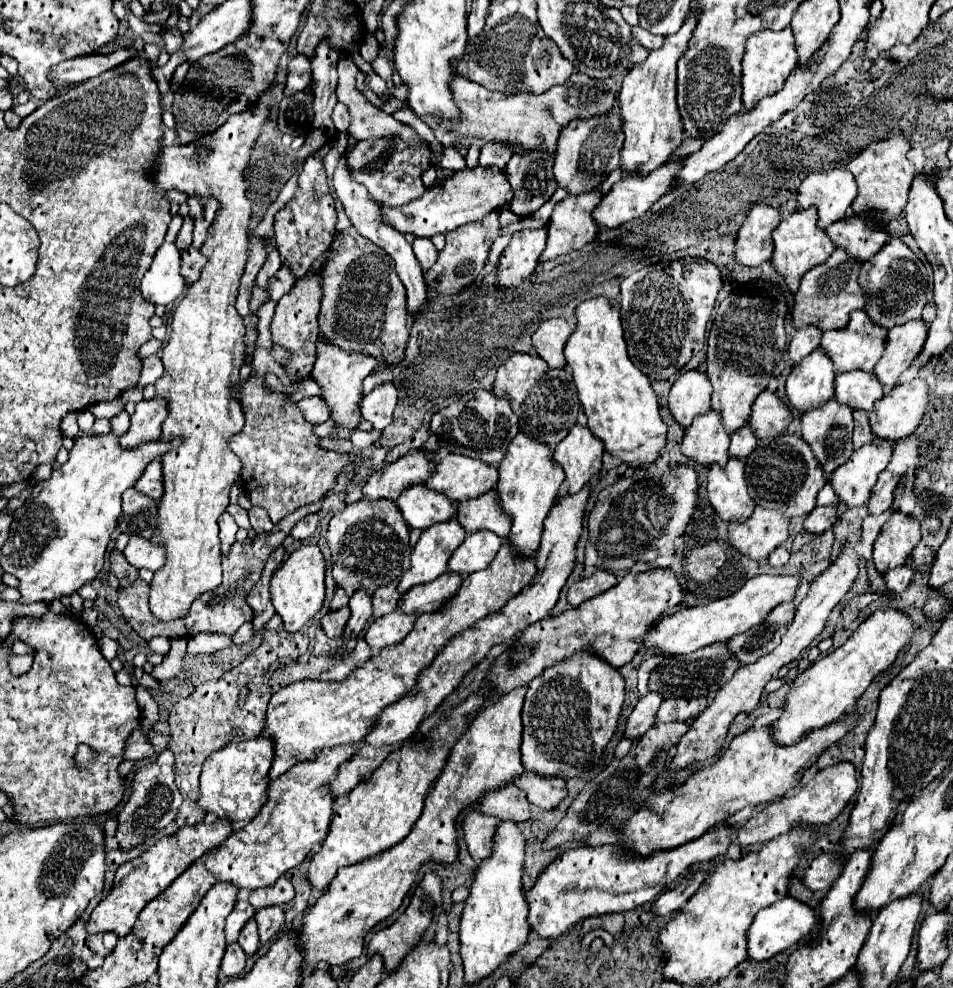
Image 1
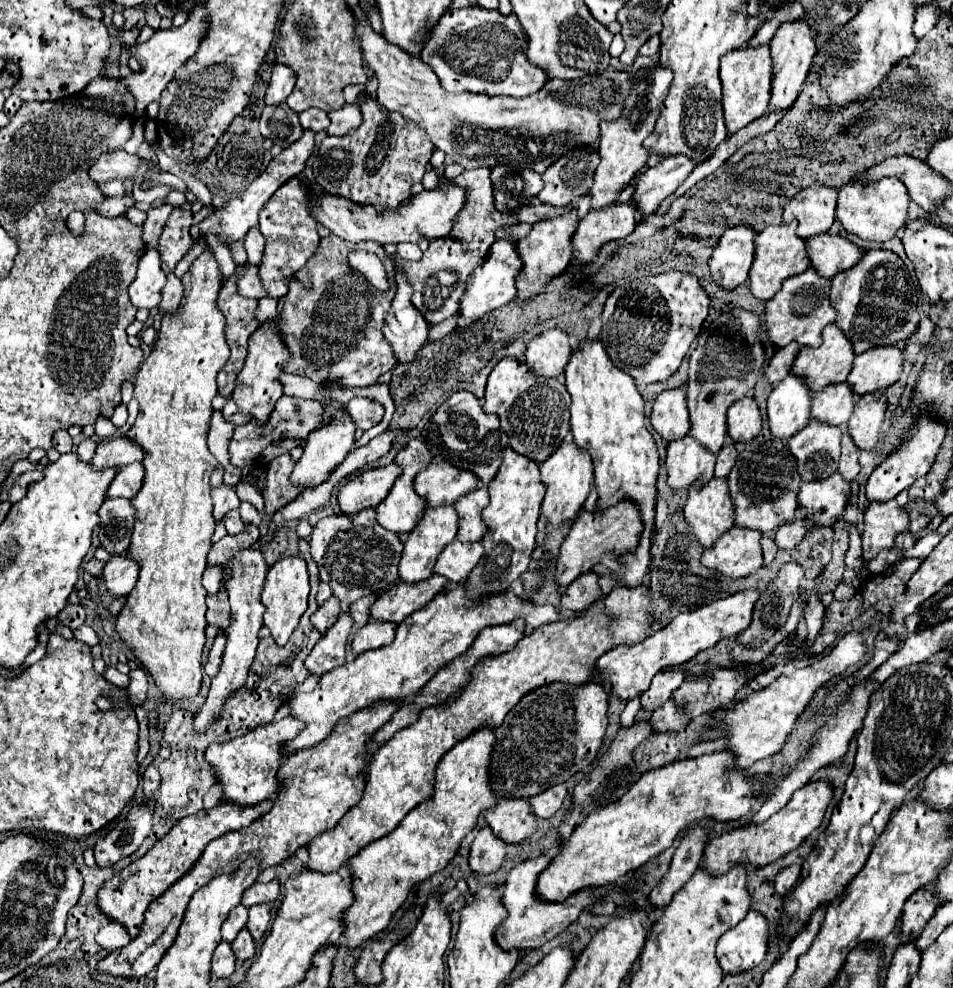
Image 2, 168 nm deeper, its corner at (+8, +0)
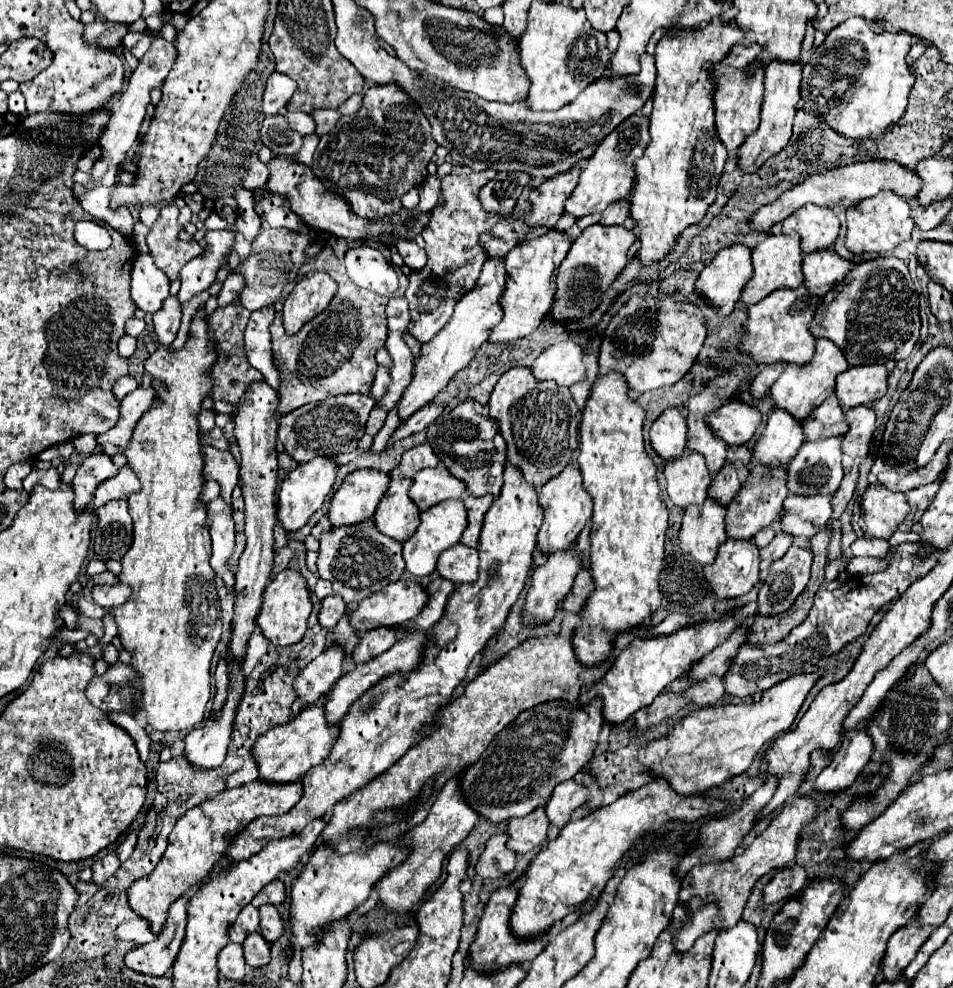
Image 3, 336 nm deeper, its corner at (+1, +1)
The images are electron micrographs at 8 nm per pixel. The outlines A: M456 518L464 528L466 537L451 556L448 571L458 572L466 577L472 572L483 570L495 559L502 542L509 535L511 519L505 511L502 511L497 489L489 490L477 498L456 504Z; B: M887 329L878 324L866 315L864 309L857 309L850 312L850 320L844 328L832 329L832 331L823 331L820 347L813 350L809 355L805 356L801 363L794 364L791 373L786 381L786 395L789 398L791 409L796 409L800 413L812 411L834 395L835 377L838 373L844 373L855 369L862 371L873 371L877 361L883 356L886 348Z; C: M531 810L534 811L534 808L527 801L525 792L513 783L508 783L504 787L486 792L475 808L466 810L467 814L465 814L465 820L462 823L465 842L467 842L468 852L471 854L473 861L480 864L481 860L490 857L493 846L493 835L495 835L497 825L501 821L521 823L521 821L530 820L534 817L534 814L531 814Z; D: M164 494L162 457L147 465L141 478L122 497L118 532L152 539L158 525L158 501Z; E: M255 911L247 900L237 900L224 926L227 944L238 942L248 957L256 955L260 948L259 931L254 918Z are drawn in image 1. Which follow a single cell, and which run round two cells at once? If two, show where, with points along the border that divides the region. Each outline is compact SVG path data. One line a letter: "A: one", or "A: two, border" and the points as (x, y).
A: two, border (466, 534), (476, 529), (485, 528), (503, 539)
B: two, border (819, 347), (828, 354), (834, 368), (838, 372)
C: two, border (476, 806), (486, 815), (492, 815), (502, 820)
D: two, border (133, 487), (145, 494), (157, 501)
E: two, border (253, 918), (251, 917), (242, 926), (237, 941)

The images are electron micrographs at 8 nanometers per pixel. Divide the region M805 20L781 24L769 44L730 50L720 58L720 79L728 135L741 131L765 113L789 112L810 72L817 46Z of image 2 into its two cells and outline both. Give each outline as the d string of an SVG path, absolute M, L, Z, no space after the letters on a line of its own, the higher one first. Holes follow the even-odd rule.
M805 20L783 23L769 42L773 77L767 113L779 112L779 110L789 112L792 109L801 86L806 82L810 66L818 50L811 36L811 30Z
M768 44L756 48L741 47L737 50L730 50L720 58L721 105L728 135L741 131L767 113L772 77L772 56L770 56Z

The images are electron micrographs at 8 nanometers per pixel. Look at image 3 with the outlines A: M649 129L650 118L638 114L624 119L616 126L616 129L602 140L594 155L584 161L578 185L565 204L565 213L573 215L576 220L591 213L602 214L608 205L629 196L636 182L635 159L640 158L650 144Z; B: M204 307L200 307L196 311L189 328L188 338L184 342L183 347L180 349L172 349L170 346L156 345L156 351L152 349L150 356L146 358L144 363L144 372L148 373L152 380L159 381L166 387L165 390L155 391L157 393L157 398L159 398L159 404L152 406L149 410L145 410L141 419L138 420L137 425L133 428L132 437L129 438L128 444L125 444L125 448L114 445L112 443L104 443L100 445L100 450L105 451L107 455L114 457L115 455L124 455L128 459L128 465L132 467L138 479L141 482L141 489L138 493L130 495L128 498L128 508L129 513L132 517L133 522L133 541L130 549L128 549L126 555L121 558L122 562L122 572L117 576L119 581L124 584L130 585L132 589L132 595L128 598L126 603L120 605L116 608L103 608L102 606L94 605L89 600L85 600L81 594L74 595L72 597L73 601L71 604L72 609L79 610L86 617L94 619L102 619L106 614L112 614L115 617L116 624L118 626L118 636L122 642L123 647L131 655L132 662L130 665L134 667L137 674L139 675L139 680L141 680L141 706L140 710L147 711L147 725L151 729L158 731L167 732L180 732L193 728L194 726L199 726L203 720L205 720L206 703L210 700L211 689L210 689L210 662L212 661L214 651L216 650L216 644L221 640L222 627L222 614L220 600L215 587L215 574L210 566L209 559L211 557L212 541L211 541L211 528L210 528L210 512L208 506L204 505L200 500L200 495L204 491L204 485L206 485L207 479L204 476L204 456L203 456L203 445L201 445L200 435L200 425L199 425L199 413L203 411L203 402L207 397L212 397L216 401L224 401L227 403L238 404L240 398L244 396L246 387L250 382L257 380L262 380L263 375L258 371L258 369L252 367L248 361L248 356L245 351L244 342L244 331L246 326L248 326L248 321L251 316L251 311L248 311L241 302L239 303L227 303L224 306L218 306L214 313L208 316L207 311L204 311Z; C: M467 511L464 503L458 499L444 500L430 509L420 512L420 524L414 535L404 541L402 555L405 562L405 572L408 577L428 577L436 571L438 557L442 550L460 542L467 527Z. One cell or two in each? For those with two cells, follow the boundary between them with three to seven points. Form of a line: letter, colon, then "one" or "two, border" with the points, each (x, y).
A: one
B: two, border (209, 316), (206, 320), (218, 348), (218, 357), (211, 367), (214, 377), (211, 396)
C: one

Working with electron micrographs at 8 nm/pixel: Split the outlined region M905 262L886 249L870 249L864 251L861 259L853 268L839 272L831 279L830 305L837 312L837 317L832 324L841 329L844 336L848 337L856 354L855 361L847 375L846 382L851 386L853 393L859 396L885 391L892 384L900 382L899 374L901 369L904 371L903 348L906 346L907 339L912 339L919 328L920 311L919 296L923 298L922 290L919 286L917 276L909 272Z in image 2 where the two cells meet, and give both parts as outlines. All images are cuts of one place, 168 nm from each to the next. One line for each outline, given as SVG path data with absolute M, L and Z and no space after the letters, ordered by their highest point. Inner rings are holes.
M870 249L864 251L861 259L853 268L839 272L831 279L830 305L837 312L837 317L832 324L841 329L844 336L848 337L856 355L866 352L871 348L897 344L898 342L912 339L919 328L920 311L919 296L923 298L917 276L909 272L905 262L886 249Z
M906 341L883 347L871 348L856 355L855 361L847 375L846 382L853 393L859 396L885 391L892 384L900 382L899 374L904 371L903 348Z

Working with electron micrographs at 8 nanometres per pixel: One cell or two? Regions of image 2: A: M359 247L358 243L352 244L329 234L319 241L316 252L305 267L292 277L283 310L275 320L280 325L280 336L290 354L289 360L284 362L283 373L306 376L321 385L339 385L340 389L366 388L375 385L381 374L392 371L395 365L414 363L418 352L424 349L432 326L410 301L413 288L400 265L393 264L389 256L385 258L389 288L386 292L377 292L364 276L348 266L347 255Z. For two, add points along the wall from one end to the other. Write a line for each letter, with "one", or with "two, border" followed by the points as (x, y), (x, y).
A: two, border (396, 264), (396, 291), (384, 318), (381, 332), (388, 342), (397, 363)

